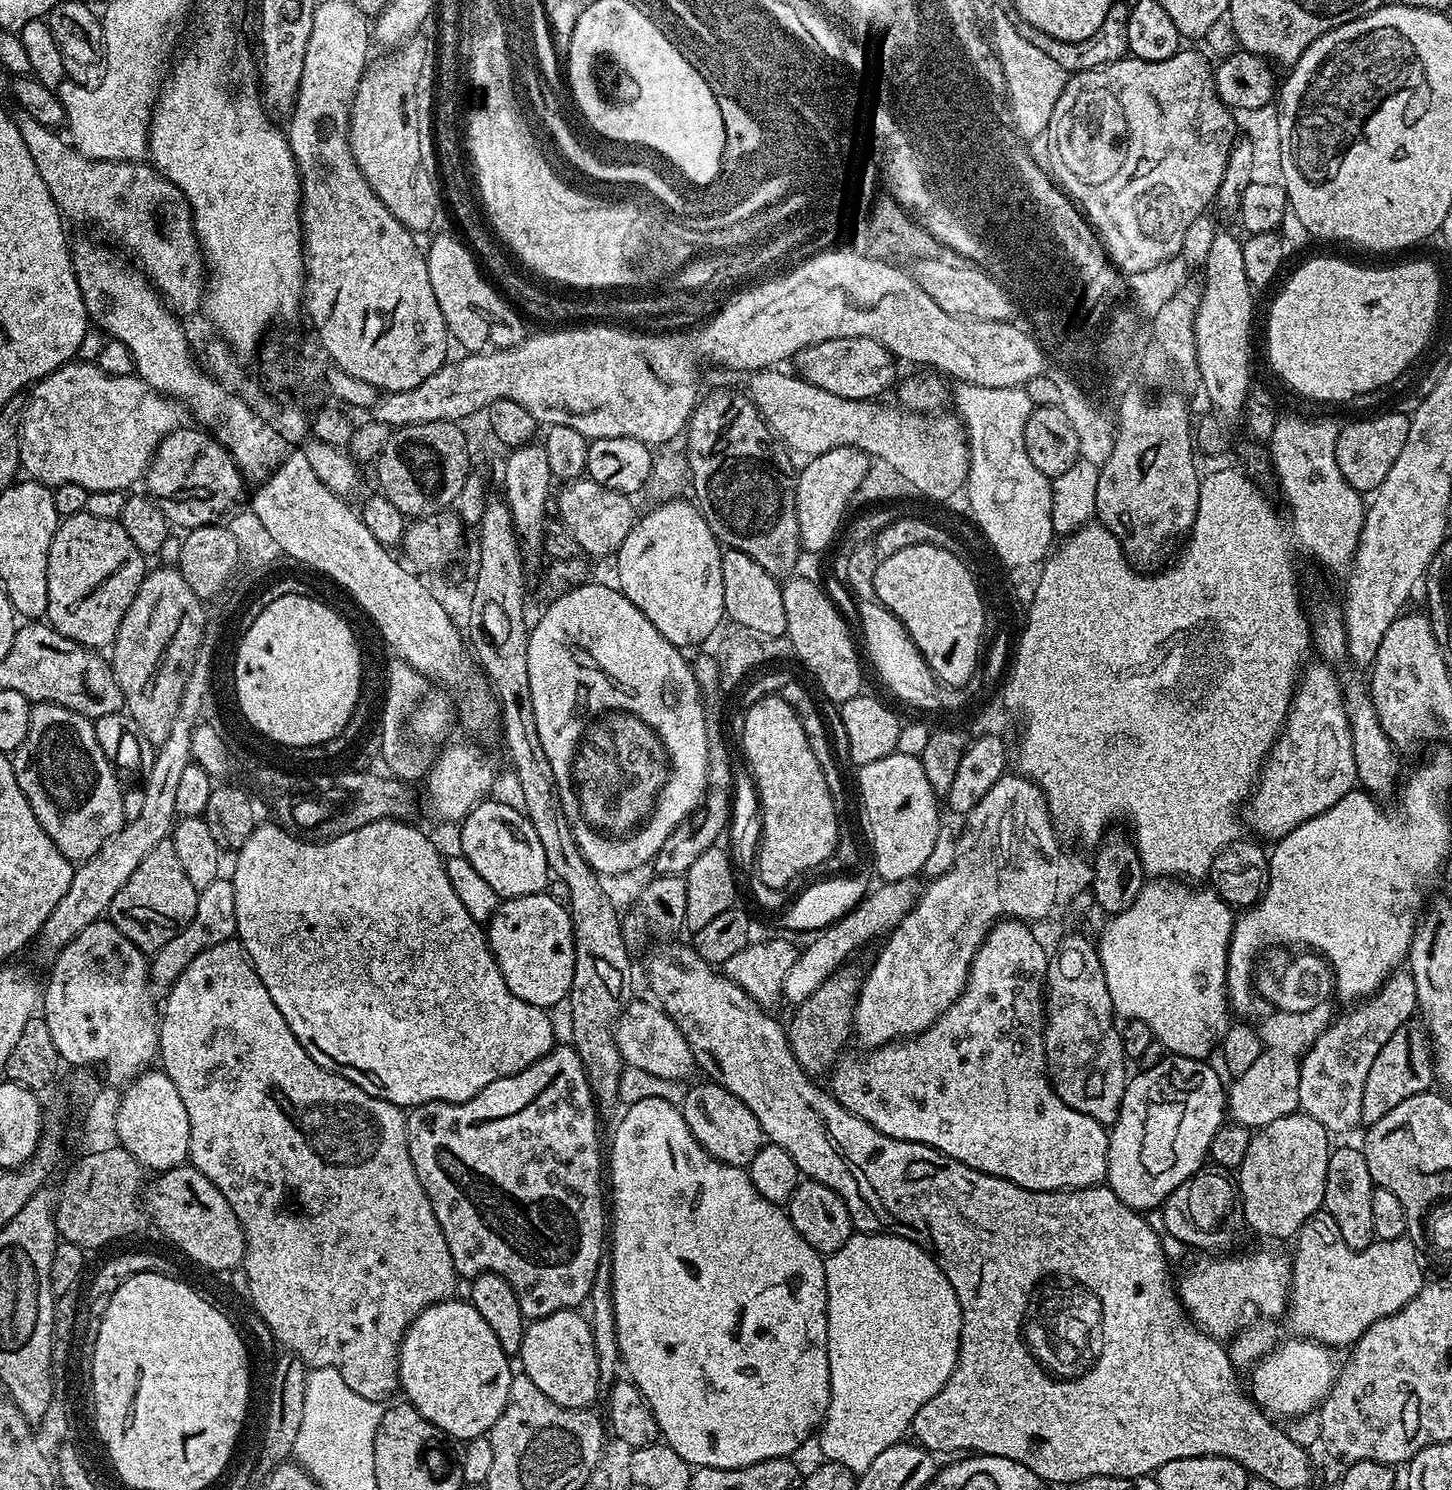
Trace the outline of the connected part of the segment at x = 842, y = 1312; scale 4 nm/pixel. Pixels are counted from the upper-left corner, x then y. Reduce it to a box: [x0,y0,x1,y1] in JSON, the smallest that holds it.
[818,1232,962,1474]

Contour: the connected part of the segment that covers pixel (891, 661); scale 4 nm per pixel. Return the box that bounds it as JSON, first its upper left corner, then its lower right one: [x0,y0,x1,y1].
[860,602,942,708]

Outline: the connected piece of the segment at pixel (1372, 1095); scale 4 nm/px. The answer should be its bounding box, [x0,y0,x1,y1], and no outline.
[1361,1018,1436,1126]

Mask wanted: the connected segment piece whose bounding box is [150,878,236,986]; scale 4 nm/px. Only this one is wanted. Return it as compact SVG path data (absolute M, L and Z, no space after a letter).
M221 878L210 882L210 886L199 889L198 906L194 910L194 918L179 934L170 938L166 946L162 946L150 956L150 980L153 985L170 986L202 954L202 950L210 950L210 946L218 946L218 942L226 942L236 936L236 919L234 918L234 890L231 879Z

